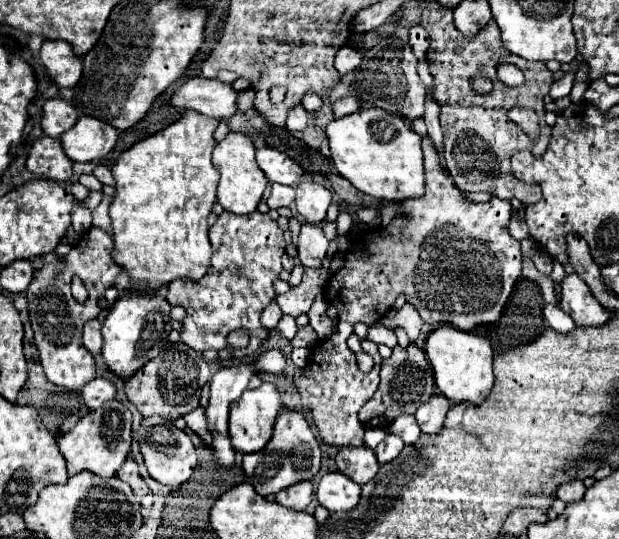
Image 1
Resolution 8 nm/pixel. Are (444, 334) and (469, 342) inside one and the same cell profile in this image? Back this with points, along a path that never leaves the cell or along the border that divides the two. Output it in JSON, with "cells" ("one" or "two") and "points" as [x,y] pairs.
{"cells":"one","points":[[457,339]]}

